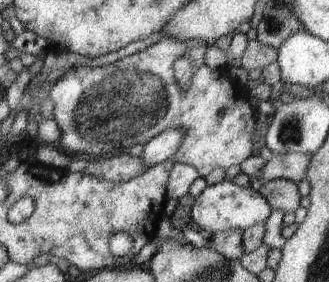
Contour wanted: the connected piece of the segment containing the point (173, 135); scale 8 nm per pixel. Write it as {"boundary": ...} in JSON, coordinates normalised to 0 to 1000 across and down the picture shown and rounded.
{"boundary":[[[505,465],[450,507],[426,557],[447,589],[462,592],[508,567],[526,567],[556,507],[553,465]]]}

